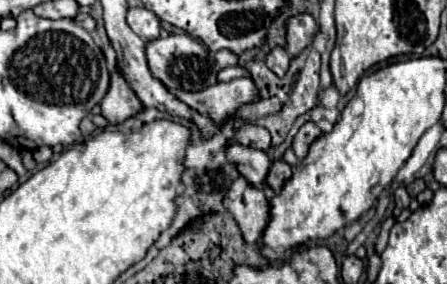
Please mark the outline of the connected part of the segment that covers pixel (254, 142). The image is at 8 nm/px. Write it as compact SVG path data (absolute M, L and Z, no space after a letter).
M244 123L244 127L236 129L236 141L242 143L244 147L252 147L252 149L260 149L264 153L270 155L272 151L272 141L270 141L270 135L264 127L258 127L258 125L250 125L250 123Z

